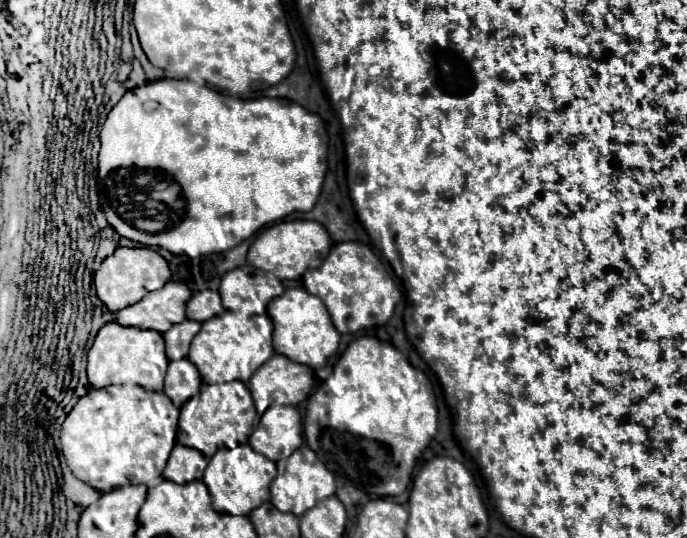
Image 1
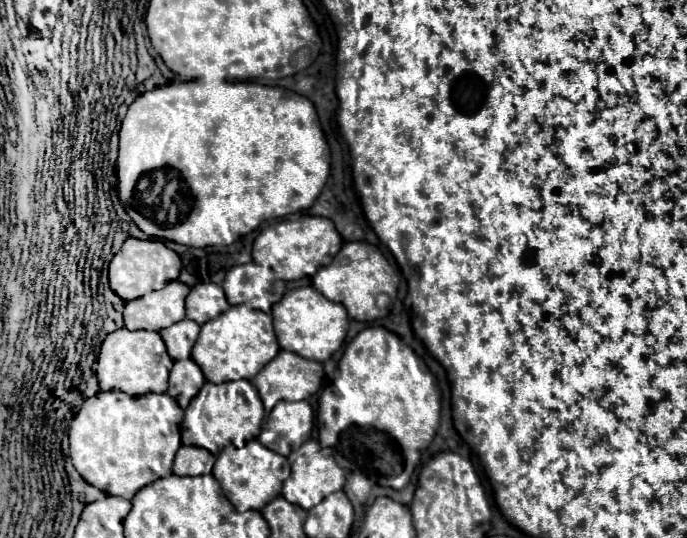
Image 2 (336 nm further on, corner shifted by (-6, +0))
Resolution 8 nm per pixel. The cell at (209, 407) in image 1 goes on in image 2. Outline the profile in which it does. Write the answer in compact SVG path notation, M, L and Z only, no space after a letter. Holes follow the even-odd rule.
M249 380L213 384L205 382L203 390L191 400L185 409L185 418L181 424L181 442L187 446L199 446L211 454L219 454L227 444L243 446L249 440L255 440L261 432L261 420L265 416L259 392Z

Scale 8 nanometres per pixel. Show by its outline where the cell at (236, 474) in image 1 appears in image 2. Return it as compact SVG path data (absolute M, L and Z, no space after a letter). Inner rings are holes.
M257 440L247 442L247 446L243 448L227 446L217 456L217 462L213 466L213 476L217 478L223 494L237 508L237 512L261 510L267 502L271 502L271 498L277 498L281 494L283 480L287 480L289 474L289 460L281 454L275 454L273 450L267 450Z

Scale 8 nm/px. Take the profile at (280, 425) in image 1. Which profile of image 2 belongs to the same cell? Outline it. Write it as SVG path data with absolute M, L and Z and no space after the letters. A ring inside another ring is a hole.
M277 402L271 410L259 442L269 450L289 456L295 448L309 440L313 430L313 408L309 402Z

